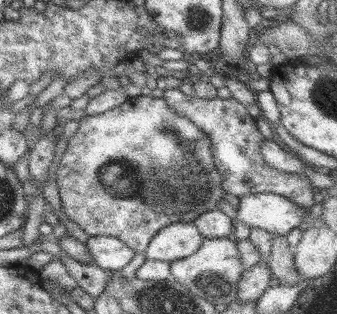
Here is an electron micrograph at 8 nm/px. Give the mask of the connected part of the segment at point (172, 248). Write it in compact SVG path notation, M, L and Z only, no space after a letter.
M192 222L166 225L150 239L144 251L144 261L172 263L184 259L196 252L202 241Z

